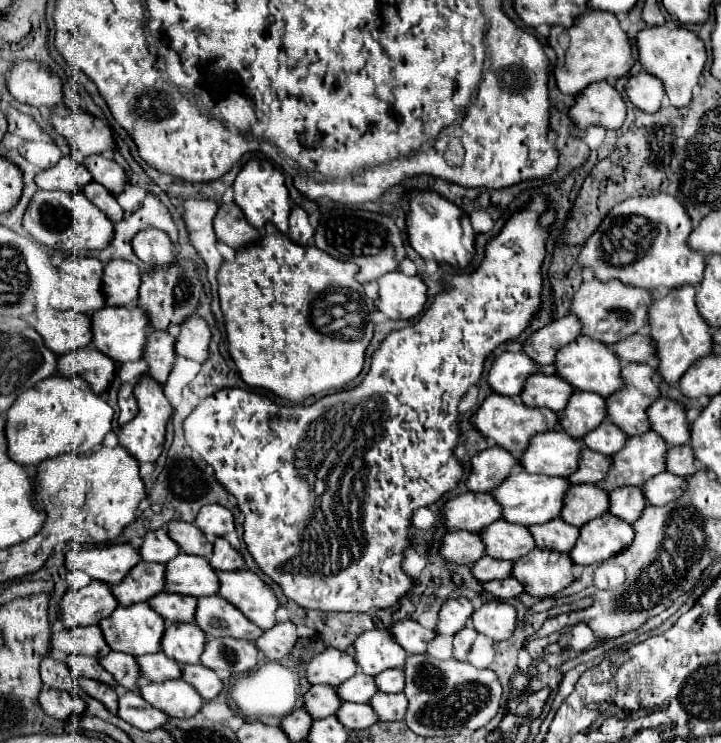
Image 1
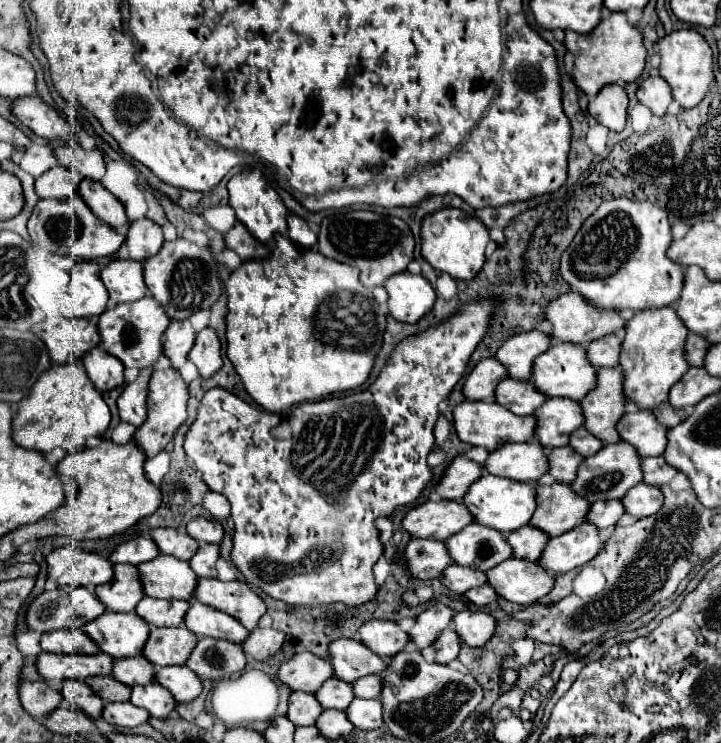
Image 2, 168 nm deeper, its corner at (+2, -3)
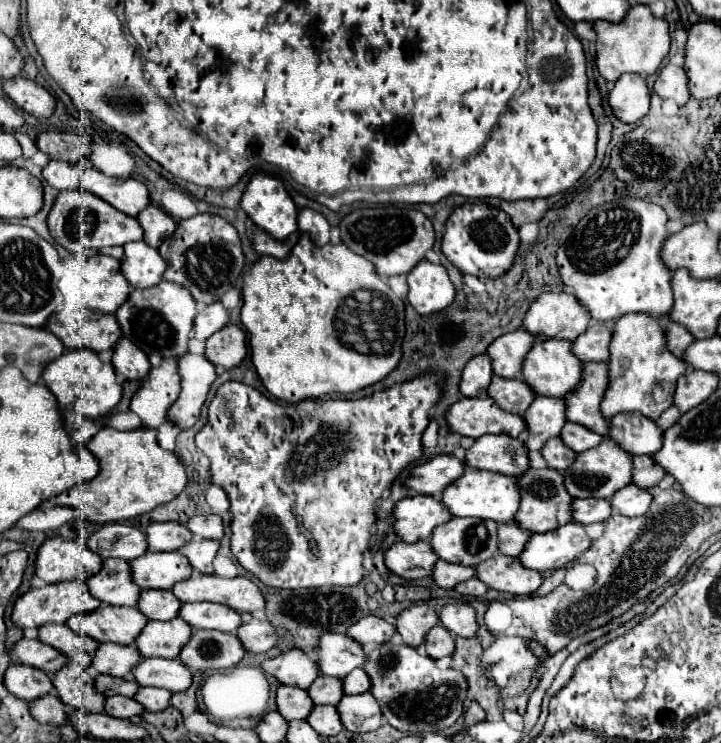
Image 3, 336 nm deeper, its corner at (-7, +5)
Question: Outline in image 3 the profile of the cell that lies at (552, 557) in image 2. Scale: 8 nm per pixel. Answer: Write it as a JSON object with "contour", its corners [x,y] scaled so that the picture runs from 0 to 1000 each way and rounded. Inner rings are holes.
{"contour":[[[785,704],[777,712],[752,720],[746,717],[738,720],[718,752],[727,763],[755,771],[755,769],[777,766],[785,758],[793,758],[816,736],[818,736],[818,725],[810,709],[799,704]]]}

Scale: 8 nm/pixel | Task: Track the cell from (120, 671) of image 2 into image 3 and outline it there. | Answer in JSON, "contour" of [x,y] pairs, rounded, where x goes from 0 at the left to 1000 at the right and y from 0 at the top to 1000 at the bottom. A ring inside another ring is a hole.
{"contour":[[[141,865],[133,873],[128,898],[136,906],[150,906],[155,911],[180,911],[183,898],[197,887],[189,868],[161,868]]]}

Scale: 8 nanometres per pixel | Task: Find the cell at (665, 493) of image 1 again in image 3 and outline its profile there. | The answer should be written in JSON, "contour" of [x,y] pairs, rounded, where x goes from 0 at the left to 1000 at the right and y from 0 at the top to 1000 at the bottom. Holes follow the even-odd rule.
{"contour":[[[868,653],[846,672],[849,685],[865,696],[885,696],[896,690],[902,677],[904,677],[904,666],[882,653]]]}

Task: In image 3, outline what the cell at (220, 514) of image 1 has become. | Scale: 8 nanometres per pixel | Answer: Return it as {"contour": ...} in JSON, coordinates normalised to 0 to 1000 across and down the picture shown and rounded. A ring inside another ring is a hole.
{"contour":[[[272,693],[261,699],[258,709],[266,715],[266,720],[280,725],[300,725],[305,728],[311,720],[311,707],[302,693]]]}

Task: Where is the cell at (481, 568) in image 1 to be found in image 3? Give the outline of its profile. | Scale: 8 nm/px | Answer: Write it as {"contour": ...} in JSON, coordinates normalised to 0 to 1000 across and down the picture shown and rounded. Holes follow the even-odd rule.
{"contour":[[[605,755],[605,763],[599,763],[599,779],[610,793],[630,793],[635,785],[655,779],[660,771],[655,763],[630,760],[619,755]]]}

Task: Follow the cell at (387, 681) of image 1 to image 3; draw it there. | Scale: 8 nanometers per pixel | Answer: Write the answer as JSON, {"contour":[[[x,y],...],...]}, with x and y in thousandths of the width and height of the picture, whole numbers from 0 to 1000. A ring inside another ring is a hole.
{"contour":[[[488,900],[488,906],[483,906],[483,911],[474,914],[477,935],[499,935],[508,933],[510,925],[513,925],[513,914],[505,906],[505,900]]]}

